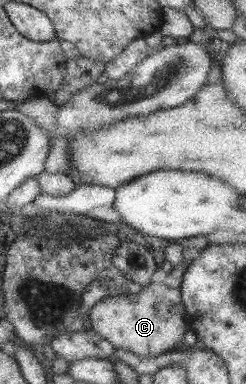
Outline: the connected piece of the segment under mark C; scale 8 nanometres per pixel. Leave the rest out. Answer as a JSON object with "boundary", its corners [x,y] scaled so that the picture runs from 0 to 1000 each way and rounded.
{"boundary":[[[760,664],[732,693],[707,695],[675,719],[650,766],[634,766],[626,753],[581,747],[569,760],[537,768],[423,773],[362,815],[374,862],[407,870],[467,906],[528,914],[561,930],[667,924],[675,932],[687,917],[715,909],[715,898],[740,893],[740,878],[764,854],[752,799],[736,784],[736,742],[744,716],[780,680]]]}

